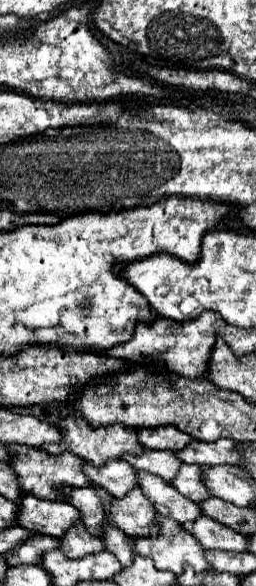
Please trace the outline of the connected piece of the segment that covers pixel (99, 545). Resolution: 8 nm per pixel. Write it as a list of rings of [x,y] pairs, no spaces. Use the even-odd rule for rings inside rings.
[[[76,523],[66,535],[62,535],[62,553],[70,559],[82,559],[86,555],[94,555],[104,551],[106,545],[102,537],[90,535],[82,523]]]

